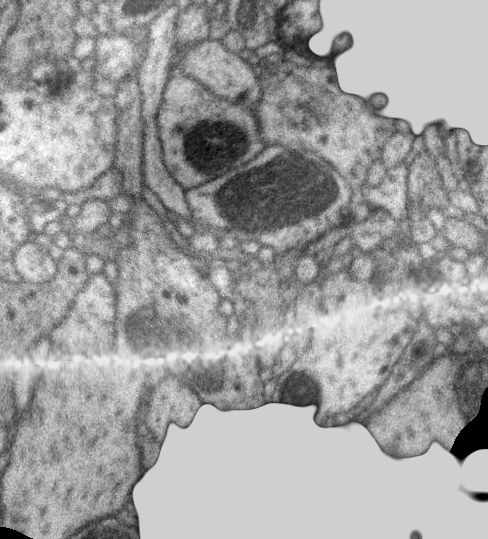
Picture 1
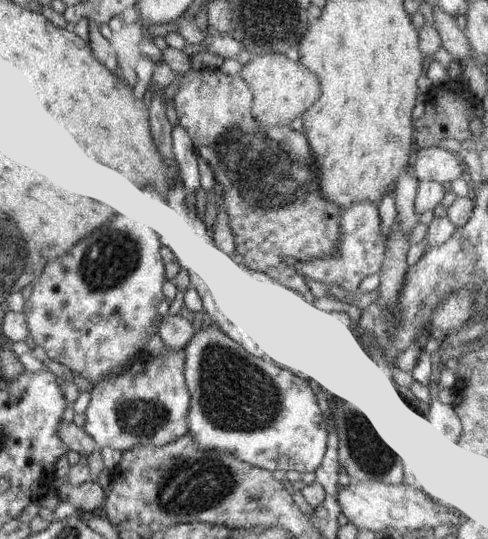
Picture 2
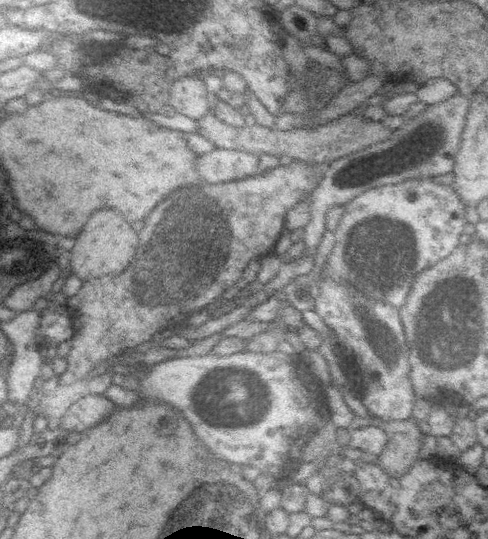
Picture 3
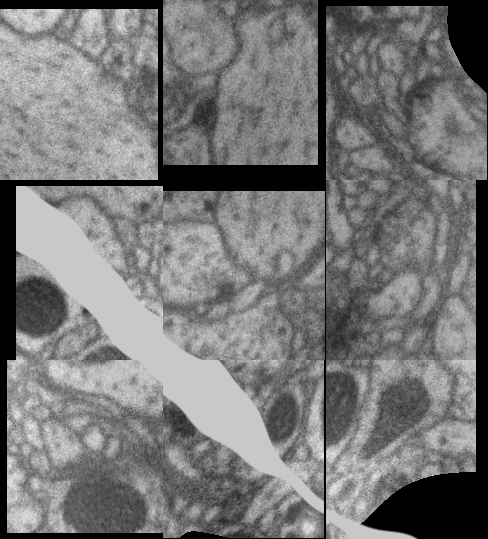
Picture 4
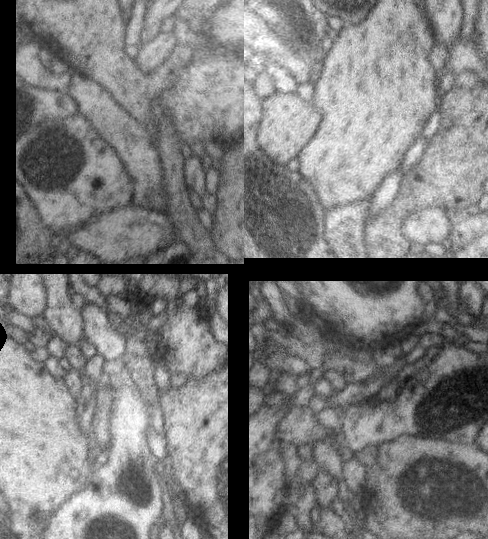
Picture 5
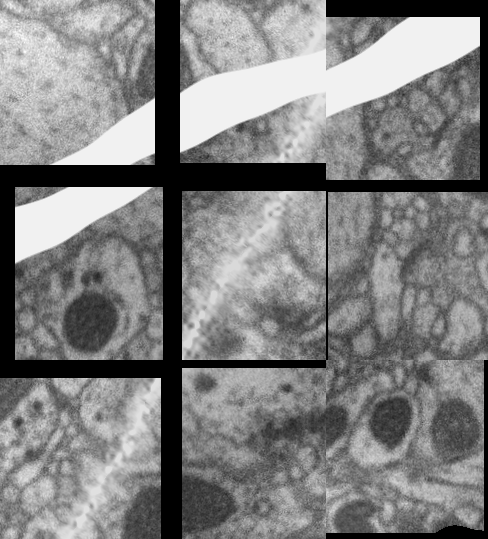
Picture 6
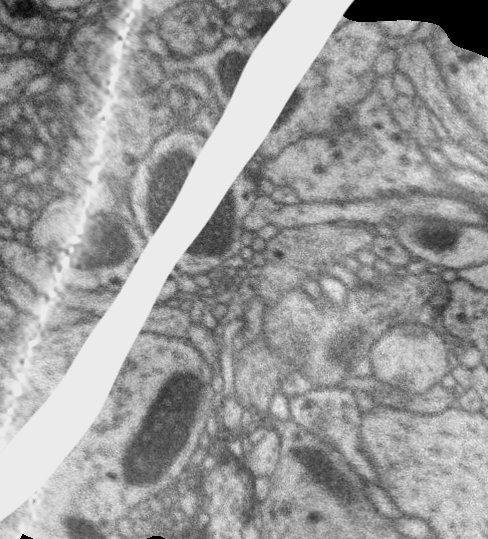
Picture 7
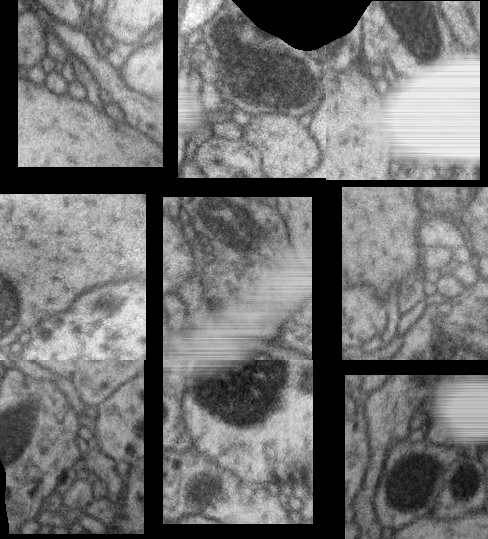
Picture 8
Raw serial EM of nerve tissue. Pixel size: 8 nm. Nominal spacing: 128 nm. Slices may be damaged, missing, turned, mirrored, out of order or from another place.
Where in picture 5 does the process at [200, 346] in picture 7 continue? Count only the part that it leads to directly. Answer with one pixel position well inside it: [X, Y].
[166, 3]

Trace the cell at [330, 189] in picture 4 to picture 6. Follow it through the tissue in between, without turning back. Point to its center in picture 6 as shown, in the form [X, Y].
[386, 274]

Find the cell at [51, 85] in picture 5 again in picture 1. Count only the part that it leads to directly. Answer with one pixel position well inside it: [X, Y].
[155, 70]

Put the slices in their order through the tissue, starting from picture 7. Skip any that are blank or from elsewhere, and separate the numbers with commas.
7, 1, 5, 3, 2, 8, 6, 4

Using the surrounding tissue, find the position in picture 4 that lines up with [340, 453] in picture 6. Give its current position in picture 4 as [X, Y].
[302, 436]

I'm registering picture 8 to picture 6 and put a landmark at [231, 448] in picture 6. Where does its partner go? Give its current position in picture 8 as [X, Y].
[235, 496]

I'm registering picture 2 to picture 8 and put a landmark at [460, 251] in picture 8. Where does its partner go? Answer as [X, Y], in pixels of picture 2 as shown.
[458, 184]

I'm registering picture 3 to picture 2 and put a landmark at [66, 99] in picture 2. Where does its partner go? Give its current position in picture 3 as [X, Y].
[112, 466]

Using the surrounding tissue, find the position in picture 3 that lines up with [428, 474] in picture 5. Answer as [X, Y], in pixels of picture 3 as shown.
[428, 339]

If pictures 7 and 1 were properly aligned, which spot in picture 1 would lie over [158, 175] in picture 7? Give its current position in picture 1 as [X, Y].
[304, 170]

